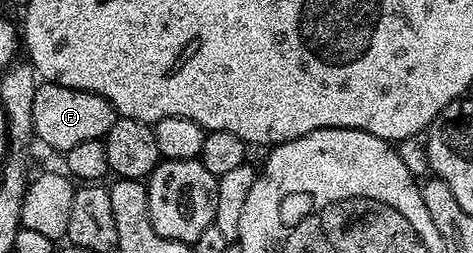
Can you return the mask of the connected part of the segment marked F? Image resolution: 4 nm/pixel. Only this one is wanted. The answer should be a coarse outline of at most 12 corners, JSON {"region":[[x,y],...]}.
{"region":[[40,82],[34,138],[59,153],[103,139],[115,106],[97,93]]}

